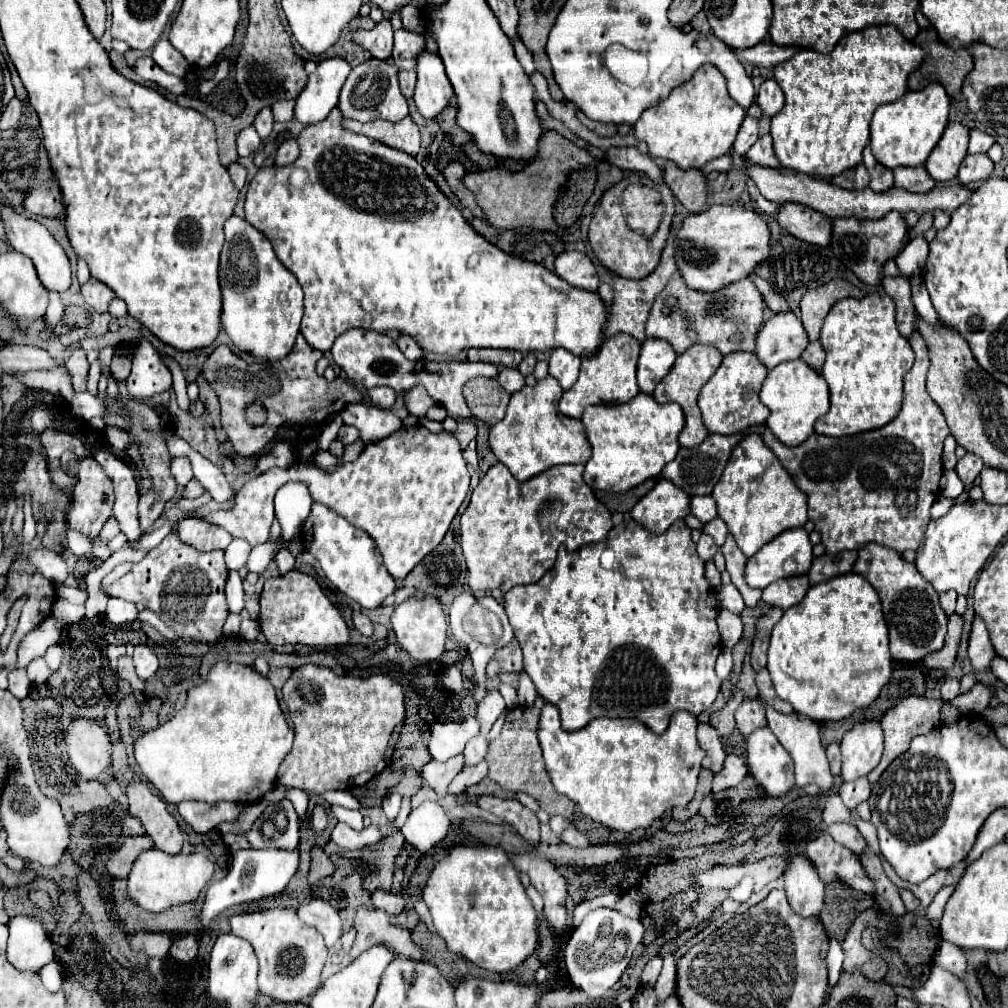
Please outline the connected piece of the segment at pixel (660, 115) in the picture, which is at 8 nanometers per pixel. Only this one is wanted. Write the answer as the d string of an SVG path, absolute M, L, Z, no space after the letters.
M704 64L696 70L690 82L682 84L664 102L642 114L634 124L634 136L648 144L648 154L652 158L670 160L682 170L702 168L732 150L744 116L746 110L730 98L720 70L712 64Z

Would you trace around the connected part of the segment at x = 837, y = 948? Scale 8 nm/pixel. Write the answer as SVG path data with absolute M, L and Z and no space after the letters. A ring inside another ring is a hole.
M830 938L830 950L828 950L828 956L826 956L830 986L834 986L834 984L838 982L838 976L840 976L840 972L842 972L842 962L844 962L842 944L840 944L836 938Z

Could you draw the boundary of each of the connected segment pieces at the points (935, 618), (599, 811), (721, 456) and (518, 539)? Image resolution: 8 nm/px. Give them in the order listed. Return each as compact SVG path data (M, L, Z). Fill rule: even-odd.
M870 542L858 548L858 560L854 562L852 572L866 578L880 596L894 660L916 662L928 652L940 650L944 646L948 616L940 608L938 592L934 592L932 584L918 572L918 568L914 568L914 564L906 562L898 552L890 552L890 548Z
M544 704L538 720L538 742L542 746L548 776L554 788L576 802L584 816L610 826L614 830L632 832L636 828L648 828L656 818L674 806L686 806L696 790L696 780L702 770L702 748L696 740L698 720L690 712L676 712L664 734L654 734L640 720L634 718L596 718L586 728L566 732L560 726L558 708Z
M708 434L708 438L698 448L680 448L678 456L666 464L662 470L662 478L674 482L678 488L682 488L686 494L690 494L690 478L692 478L692 496L704 496L710 494L714 484L720 480L722 470L726 466L726 460L730 456L730 450L740 442L742 434L736 436L722 436L722 434Z
M500 462L486 472L460 518L460 544L472 590L508 592L518 584L532 584L554 566L561 544L573 552L582 544L606 540L613 528L611 513L596 500L592 488L582 480L582 472L582 464L552 466L526 482L518 482Z

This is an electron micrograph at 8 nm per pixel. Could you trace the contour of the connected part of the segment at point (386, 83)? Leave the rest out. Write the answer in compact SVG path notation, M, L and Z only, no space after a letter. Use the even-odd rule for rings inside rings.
M370 58L356 68L352 68L346 84L342 86L340 92L340 102L338 108L346 118L354 118L358 122L370 122L376 118L390 120L390 122L400 122L402 118L408 116L408 104L406 98L400 94L398 86L398 68L394 64L388 64L386 60Z

